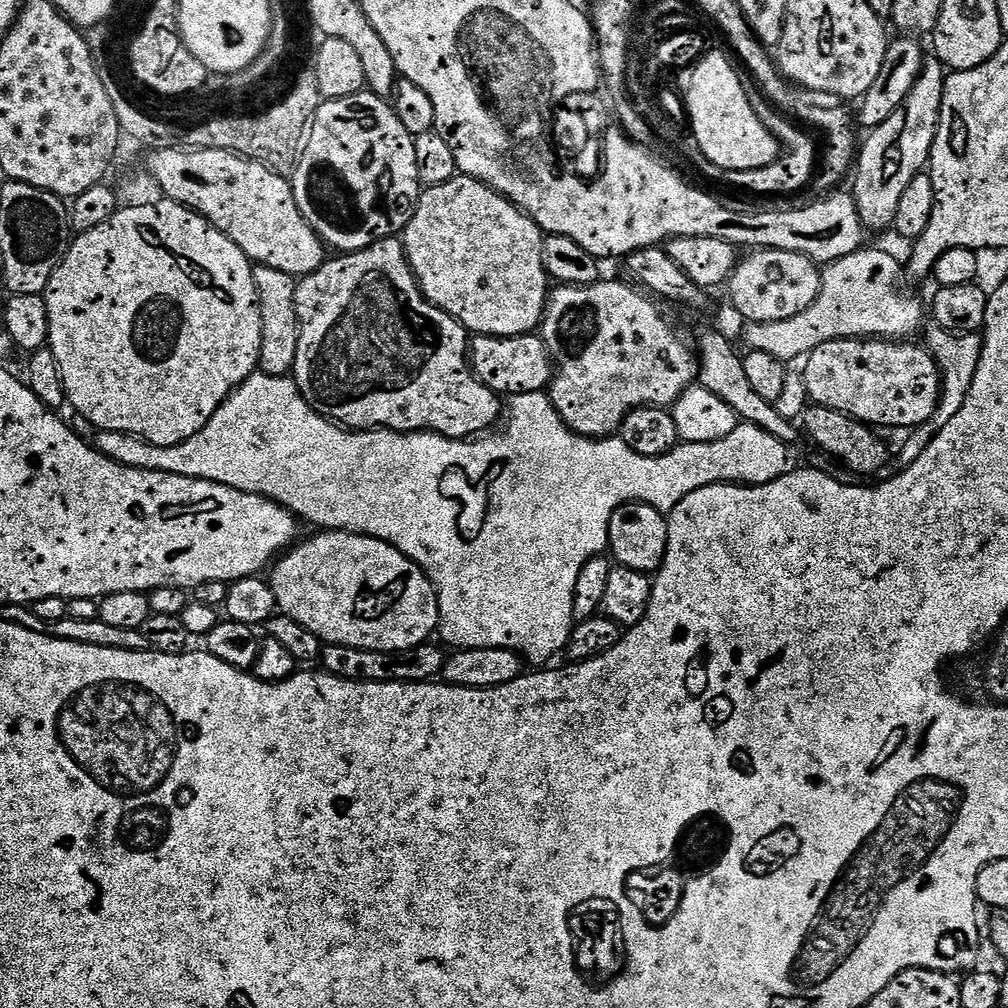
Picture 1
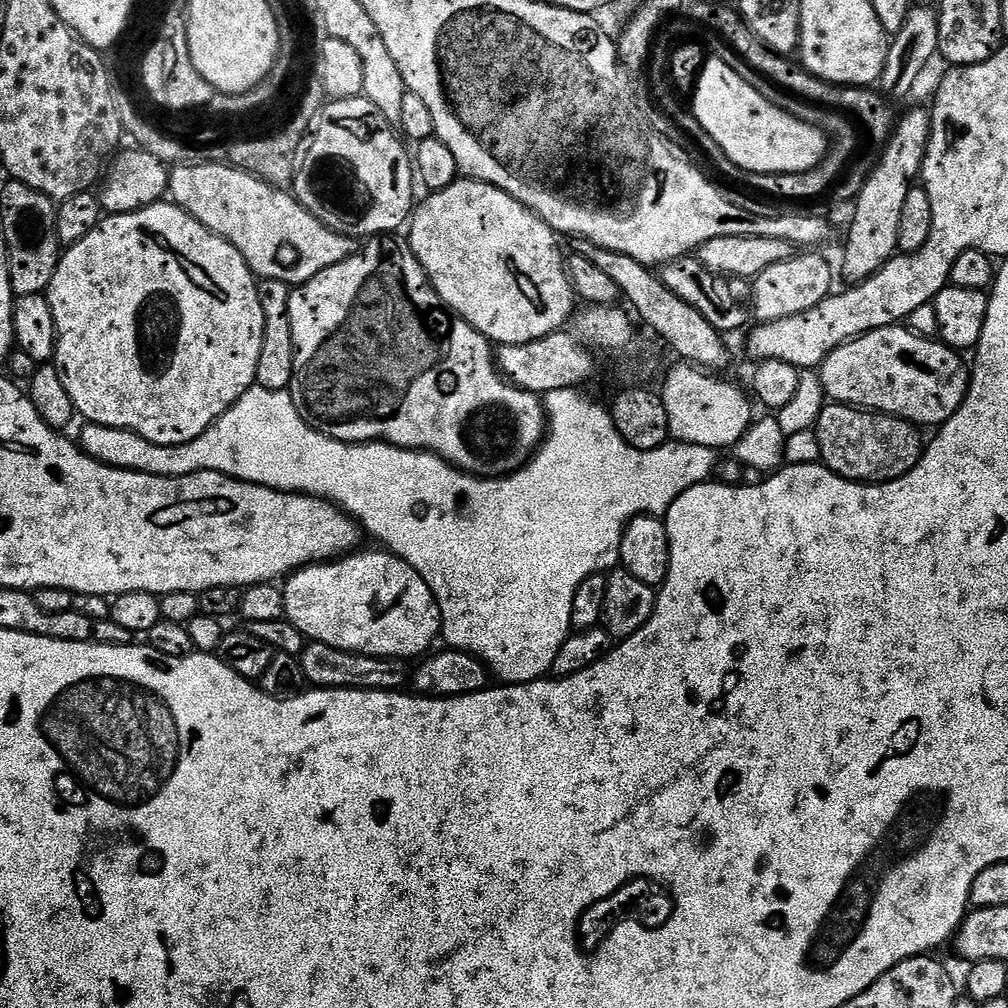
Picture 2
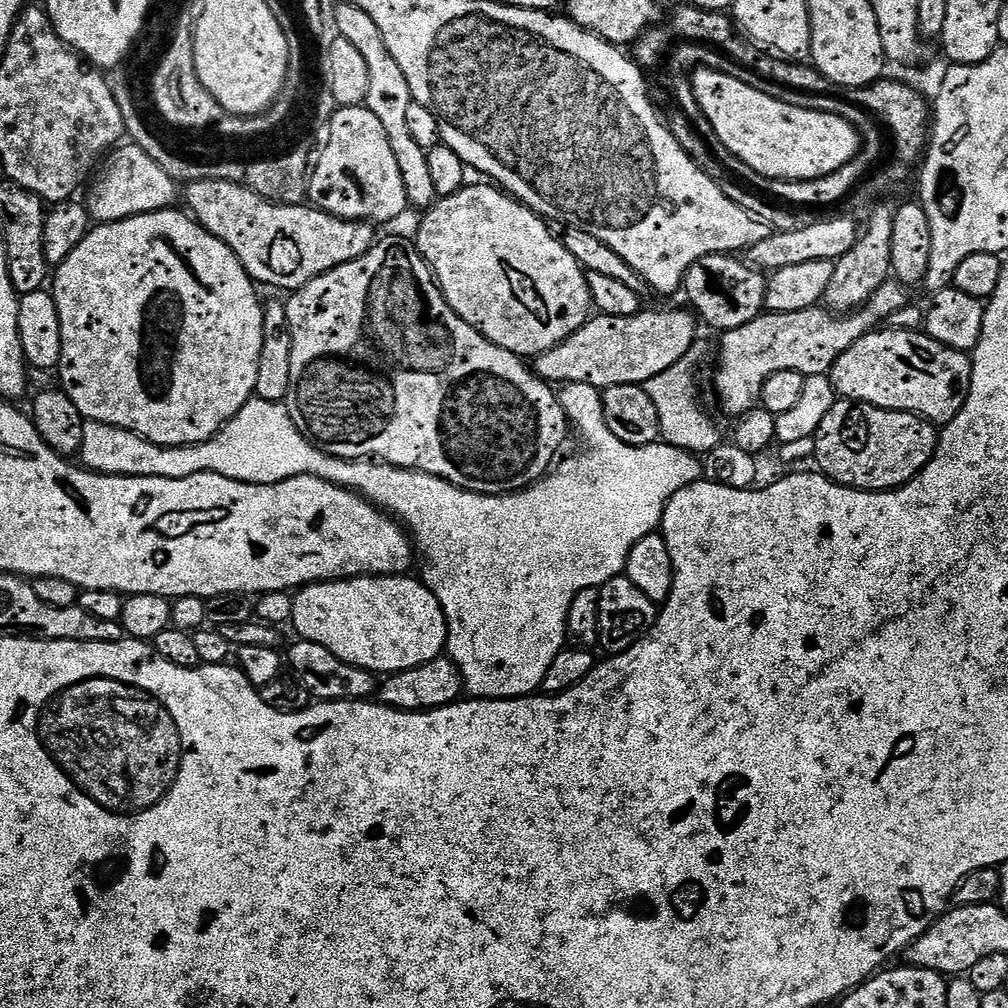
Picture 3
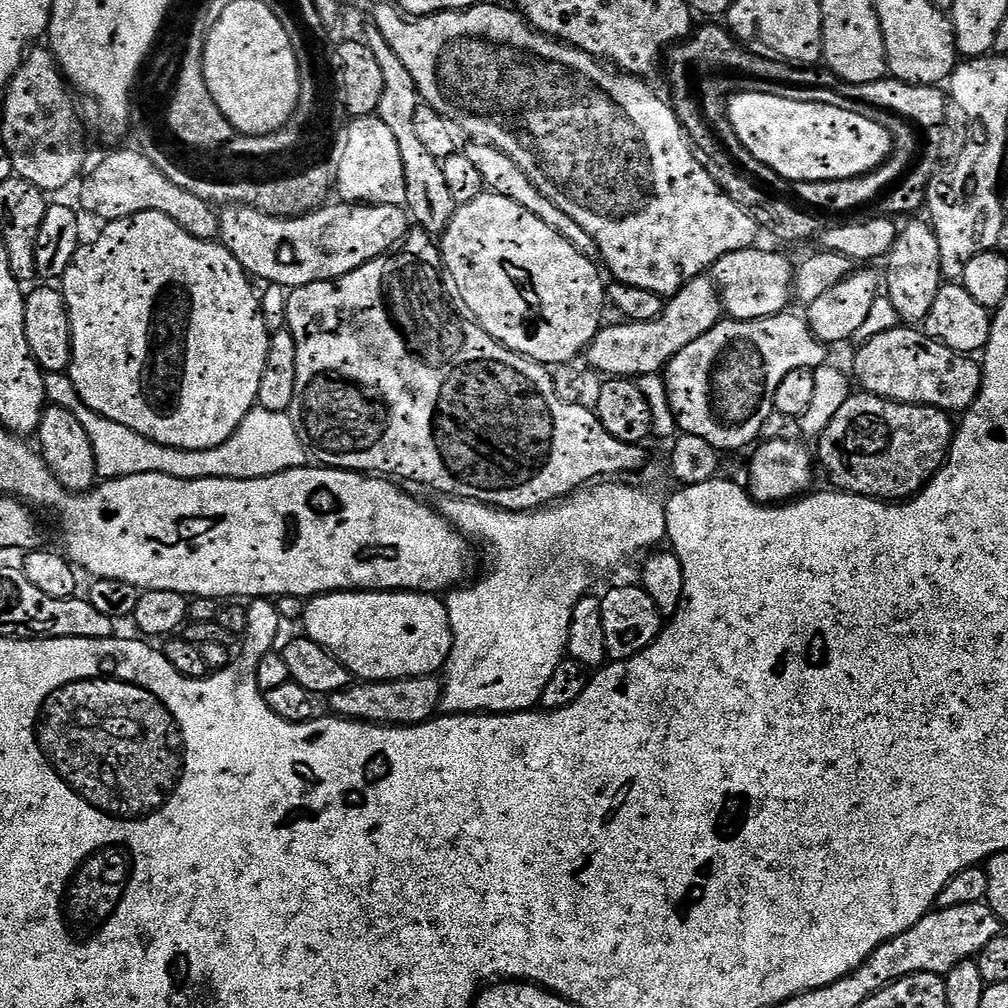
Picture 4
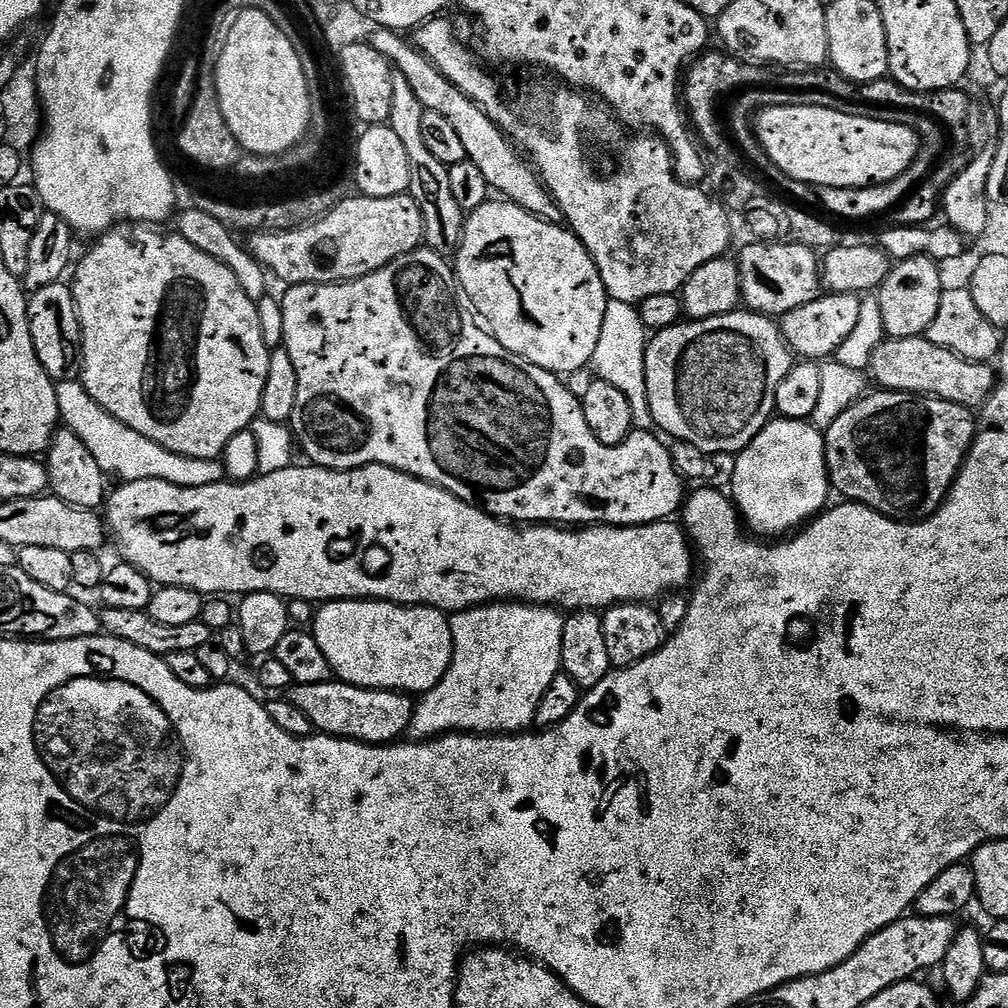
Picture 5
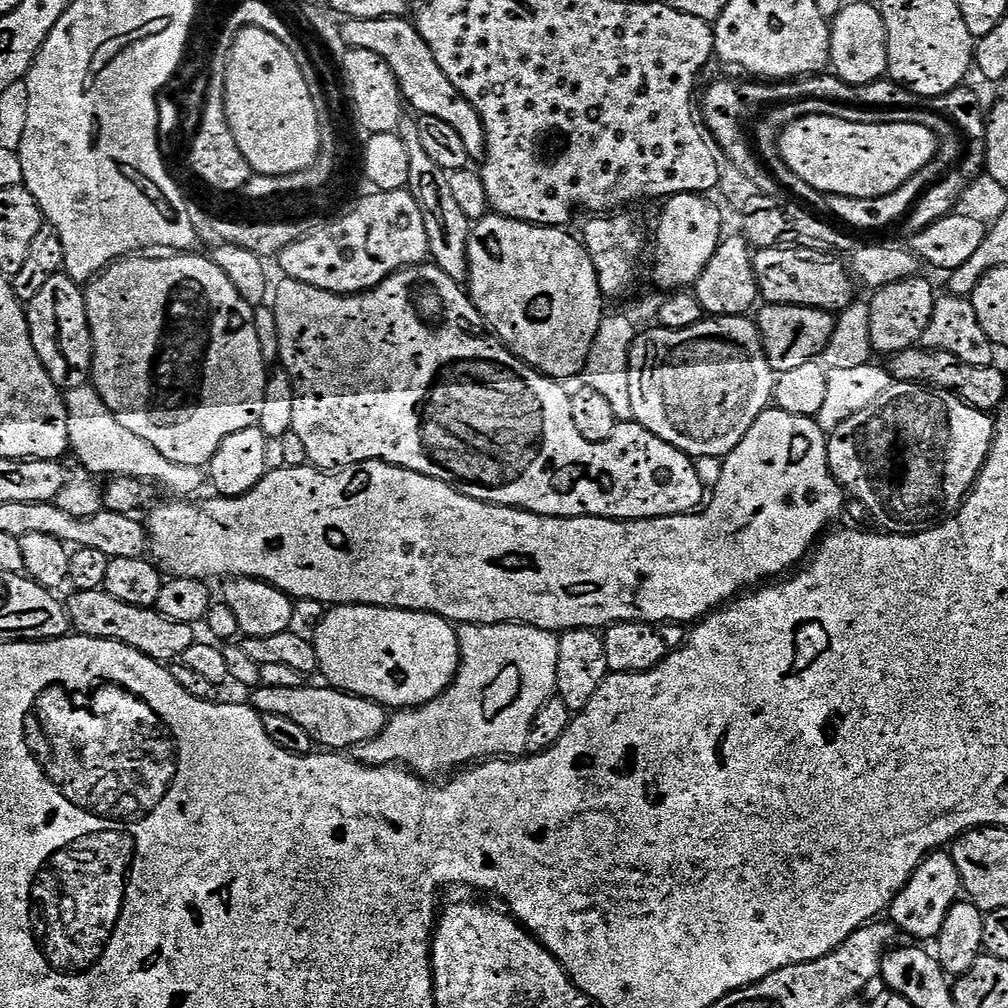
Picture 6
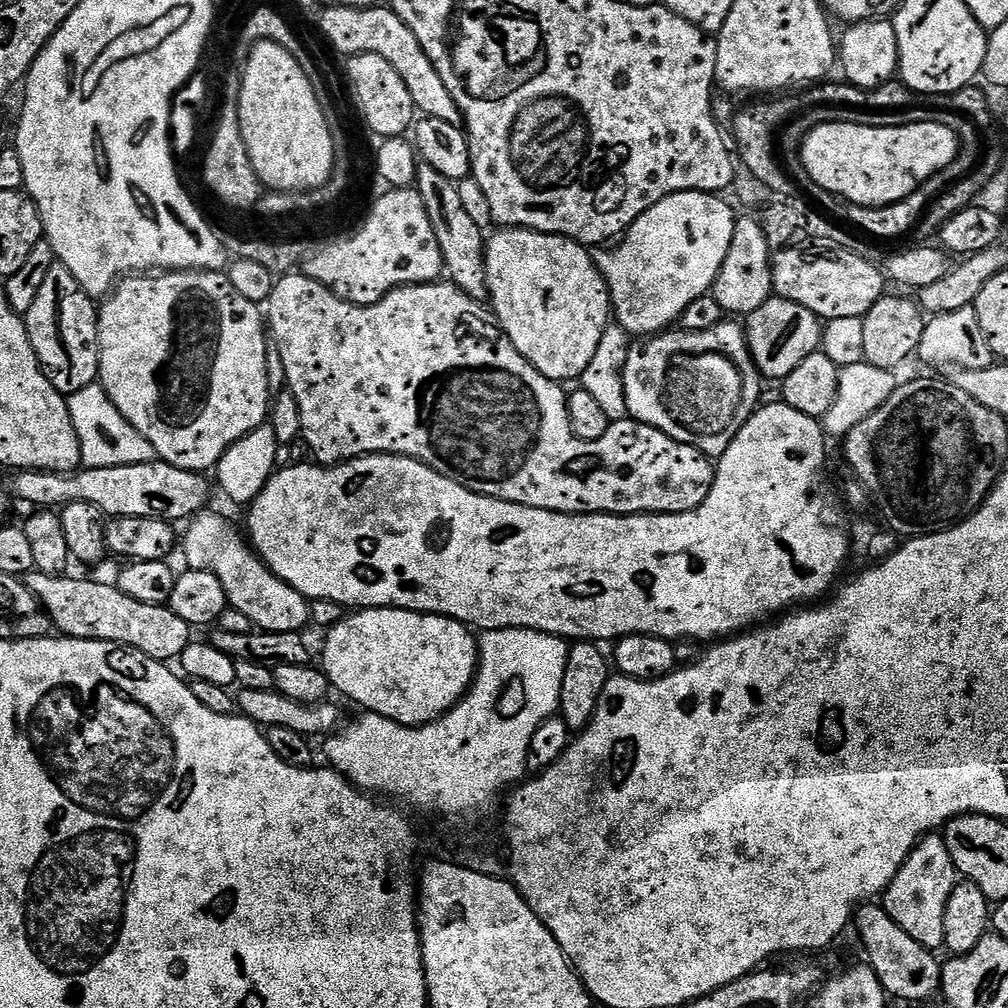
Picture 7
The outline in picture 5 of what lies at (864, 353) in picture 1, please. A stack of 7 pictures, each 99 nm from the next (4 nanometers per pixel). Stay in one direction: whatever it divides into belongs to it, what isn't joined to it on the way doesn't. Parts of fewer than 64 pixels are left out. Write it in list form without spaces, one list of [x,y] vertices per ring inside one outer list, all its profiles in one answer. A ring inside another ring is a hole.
[[[924,336],[914,338],[881,339],[873,350],[870,365],[871,379],[877,380],[881,389],[889,392],[909,392],[919,396],[937,396],[946,402],[960,404],[963,408],[979,409],[992,395],[998,372],[991,363],[979,364],[962,358],[942,346],[934,346]]]

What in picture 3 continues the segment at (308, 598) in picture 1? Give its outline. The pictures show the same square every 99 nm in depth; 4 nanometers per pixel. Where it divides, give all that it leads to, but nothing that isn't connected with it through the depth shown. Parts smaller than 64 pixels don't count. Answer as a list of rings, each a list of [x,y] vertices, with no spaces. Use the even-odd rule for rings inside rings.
[[[412,574],[399,576],[354,576],[351,580],[330,580],[307,585],[293,595],[294,614],[291,627],[302,640],[326,646],[330,654],[338,654],[342,662],[365,668],[377,674],[391,674],[434,662],[445,655],[448,646],[448,623],[438,598]]]

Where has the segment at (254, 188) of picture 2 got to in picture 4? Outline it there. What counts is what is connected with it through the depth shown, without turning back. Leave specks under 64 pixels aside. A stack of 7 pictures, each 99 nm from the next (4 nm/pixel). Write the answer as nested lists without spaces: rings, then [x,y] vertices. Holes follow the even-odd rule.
[[[329,202],[309,216],[293,220],[267,216],[253,208],[228,206],[219,213],[219,220],[219,243],[238,258],[249,277],[281,284],[284,290],[350,274],[374,258],[389,255],[410,231],[410,217],[398,204]]]

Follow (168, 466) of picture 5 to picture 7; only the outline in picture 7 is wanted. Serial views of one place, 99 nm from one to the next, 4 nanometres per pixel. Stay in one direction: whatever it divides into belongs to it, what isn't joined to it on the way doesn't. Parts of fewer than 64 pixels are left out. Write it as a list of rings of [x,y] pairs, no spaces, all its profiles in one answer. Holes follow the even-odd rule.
[[[99,383],[86,386],[78,390],[74,395],[67,397],[68,409],[70,410],[70,422],[74,422],[74,430],[80,439],[80,459],[83,467],[86,468],[109,468],[110,466],[134,466],[135,464],[151,464],[154,460],[154,453],[150,442],[114,406],[111,398],[104,393]]]

